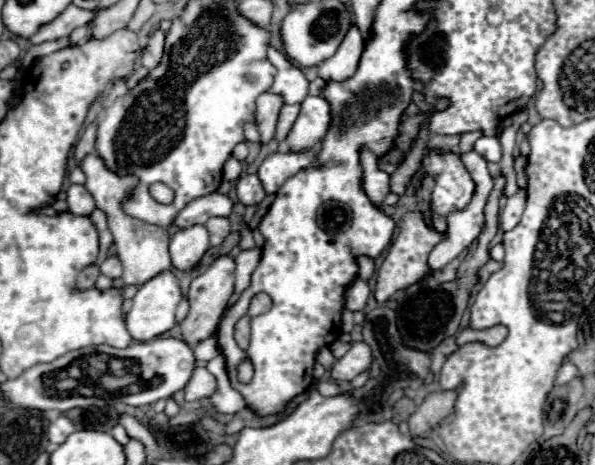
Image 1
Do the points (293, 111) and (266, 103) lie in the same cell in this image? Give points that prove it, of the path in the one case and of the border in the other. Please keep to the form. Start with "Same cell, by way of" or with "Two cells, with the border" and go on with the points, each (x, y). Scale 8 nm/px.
Two cells, with the border (274, 140), (277, 120), (279, 119), (281, 108), (284, 105)

